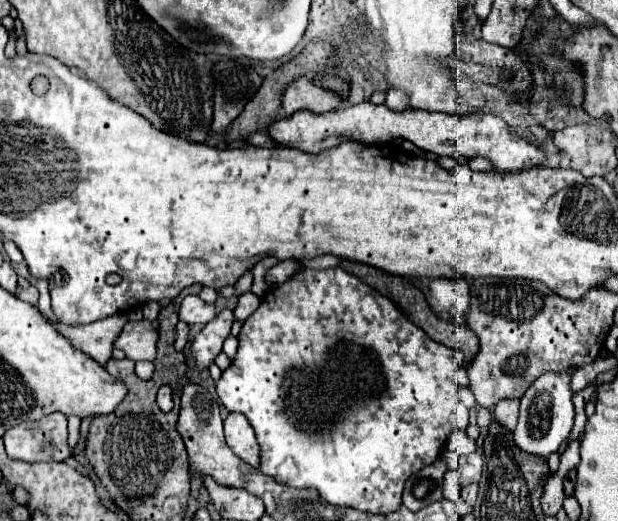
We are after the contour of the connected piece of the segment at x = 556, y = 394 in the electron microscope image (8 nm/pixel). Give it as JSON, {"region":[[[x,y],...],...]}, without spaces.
{"region":[[[564,369],[562,373],[542,373],[542,377],[538,377],[538,381],[534,381],[534,385],[530,385],[530,389],[520,399],[520,419],[514,431],[514,441],[522,451],[548,457],[550,453],[558,451],[558,447],[564,443],[564,439],[572,431],[574,391],[570,389],[570,379],[574,371],[576,369]]]}

